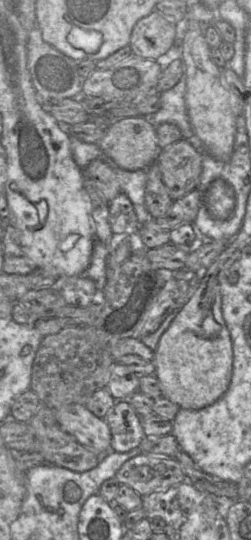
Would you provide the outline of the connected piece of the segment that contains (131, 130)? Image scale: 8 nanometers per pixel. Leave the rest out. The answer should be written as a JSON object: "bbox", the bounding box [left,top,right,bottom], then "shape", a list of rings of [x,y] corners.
{"bbox":[97,117,161,170],"shape":[[[149,117],[117,119],[105,129],[97,145],[120,168],[146,170],[161,150],[155,128]]]}

